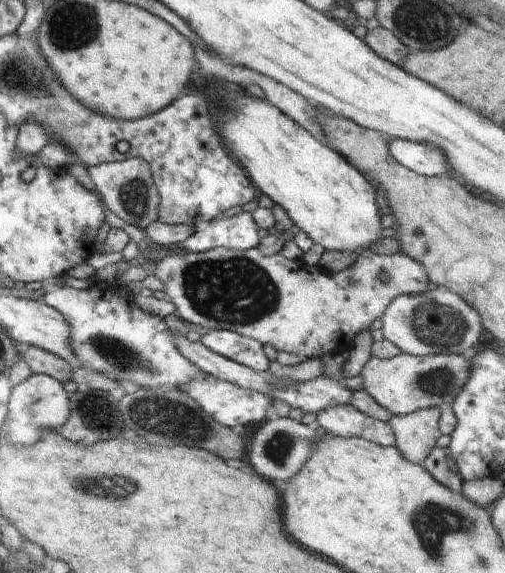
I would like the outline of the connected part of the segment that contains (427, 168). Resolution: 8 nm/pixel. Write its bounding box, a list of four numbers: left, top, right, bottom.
[386,137,451,176]

